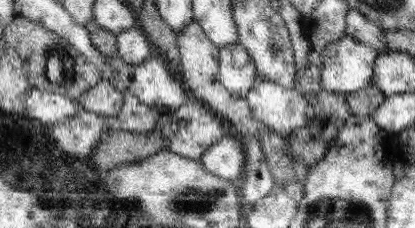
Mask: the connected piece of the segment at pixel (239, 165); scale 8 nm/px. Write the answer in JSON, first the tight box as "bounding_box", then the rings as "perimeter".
{"bounding_box":[198,133,245,184],"perimeter":[[[230,133],[219,138],[215,145],[205,150],[205,154],[198,160],[205,167],[205,171],[237,184],[243,175],[245,158],[243,143],[239,143],[239,140]]]}

